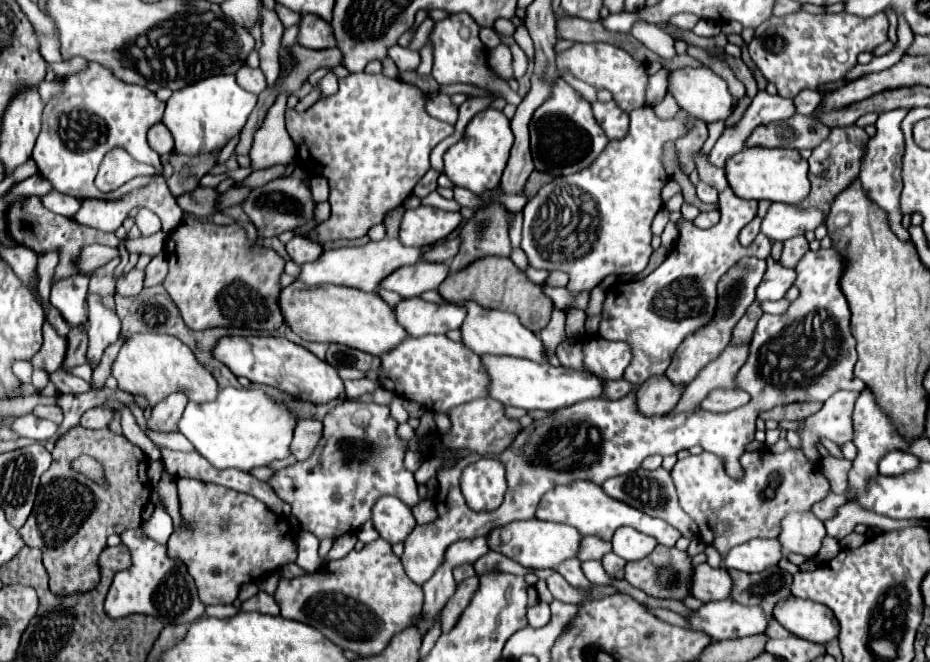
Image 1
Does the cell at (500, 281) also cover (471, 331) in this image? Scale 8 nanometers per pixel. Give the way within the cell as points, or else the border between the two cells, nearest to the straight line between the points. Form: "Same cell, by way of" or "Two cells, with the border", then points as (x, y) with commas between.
Two cells, with the border (464, 304), (466, 301), (475, 301), (486, 309), (513, 313), (518, 317), (520, 323), (524, 324), (524, 327), (529, 327), (538, 335)

